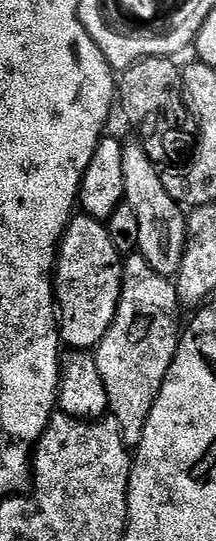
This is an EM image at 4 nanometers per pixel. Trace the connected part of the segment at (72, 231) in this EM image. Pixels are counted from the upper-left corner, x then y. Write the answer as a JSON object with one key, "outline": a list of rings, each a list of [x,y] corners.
{"outline":[[[79,214],[68,224],[53,269],[59,338],[68,349],[94,350],[105,338],[121,298],[123,261],[109,238],[106,223]]]}

